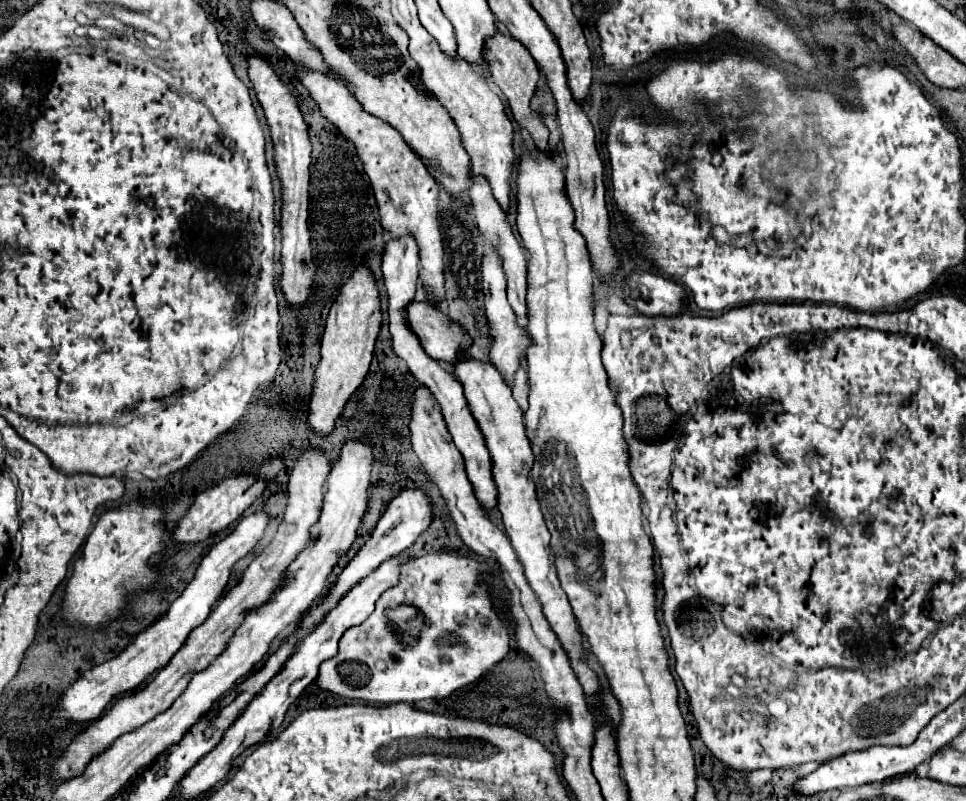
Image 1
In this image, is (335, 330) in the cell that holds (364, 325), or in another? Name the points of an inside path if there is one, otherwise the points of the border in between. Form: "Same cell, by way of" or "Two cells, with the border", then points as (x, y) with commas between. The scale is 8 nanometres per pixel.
Same cell, by way of (349, 332)

